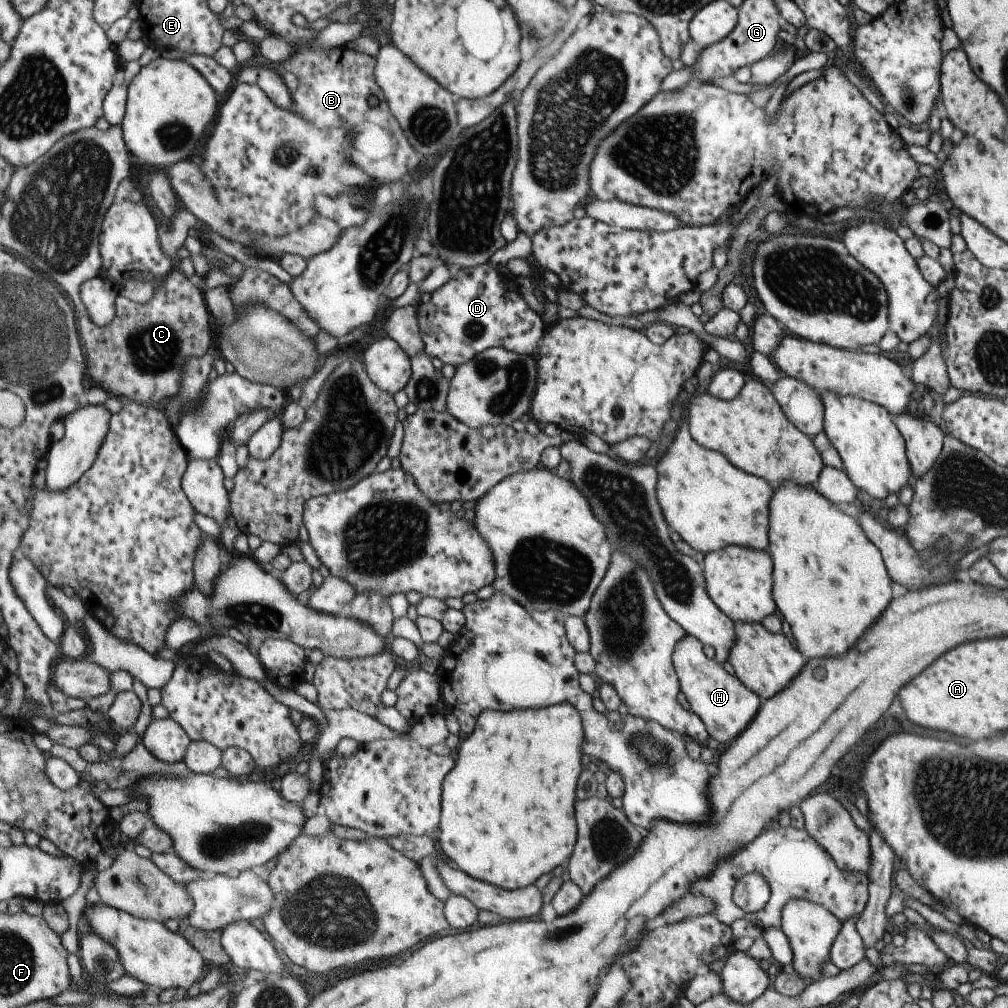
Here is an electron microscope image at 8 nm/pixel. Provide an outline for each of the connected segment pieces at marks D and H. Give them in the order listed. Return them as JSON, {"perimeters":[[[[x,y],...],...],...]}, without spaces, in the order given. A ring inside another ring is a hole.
{"perimeters":[[[[487,263],[455,269],[452,277],[434,290],[427,302],[414,307],[424,353],[454,367],[491,348],[533,356],[545,324],[525,304],[514,278],[500,274],[499,269]]],[[[683,634],[683,638],[671,652],[671,664],[675,669],[679,690],[688,701],[691,712],[705,726],[708,738],[719,744],[729,744],[743,732],[743,728],[747,728],[747,724],[757,714],[761,704],[759,698],[745,688],[734,674],[728,674],[714,658],[707,658],[703,652],[703,644],[695,636]]]]}

